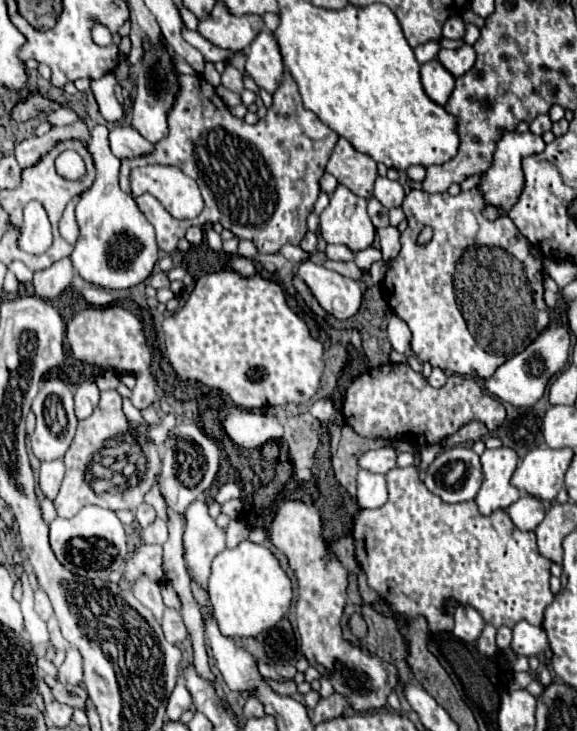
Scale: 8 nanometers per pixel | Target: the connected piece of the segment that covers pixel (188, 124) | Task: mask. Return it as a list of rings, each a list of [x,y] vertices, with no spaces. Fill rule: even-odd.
[[[284,72],[280,88],[274,92],[272,108],[268,108],[266,118],[258,120],[258,124],[246,124],[232,116],[202,74],[178,74],[178,94],[168,112],[168,130],[168,136],[154,144],[152,154],[122,160],[120,188],[124,192],[132,194],[128,180],[130,168],[174,164],[194,178],[202,190],[206,206],[200,214],[200,226],[204,222],[220,222],[238,238],[252,240],[264,254],[274,254],[284,244],[300,244],[308,232],[306,216],[312,212],[320,194],[320,176],[338,136],[314,112],[302,106],[298,86],[288,72]],[[224,178],[238,178],[240,182],[234,182],[238,188],[230,190],[230,182]],[[216,192],[230,192],[230,206],[220,208]]]

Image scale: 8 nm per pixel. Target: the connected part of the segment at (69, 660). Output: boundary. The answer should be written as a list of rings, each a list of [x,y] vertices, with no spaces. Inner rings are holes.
[[[76,648],[68,650],[66,660],[58,670],[58,678],[60,678],[60,682],[66,682],[66,684],[82,682],[82,656]]]

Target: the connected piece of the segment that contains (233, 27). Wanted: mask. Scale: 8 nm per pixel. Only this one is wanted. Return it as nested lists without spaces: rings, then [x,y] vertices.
[[[216,2],[208,18],[198,20],[198,32],[212,44],[226,50],[248,48],[262,28],[262,16],[234,16],[222,2]]]

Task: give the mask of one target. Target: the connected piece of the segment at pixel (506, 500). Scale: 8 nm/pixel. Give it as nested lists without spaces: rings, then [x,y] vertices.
[[[498,448],[486,450],[480,458],[486,480],[482,482],[482,488],[476,496],[476,504],[478,510],[488,516],[496,510],[506,510],[520,498],[520,490],[510,484],[518,456],[512,448]]]

